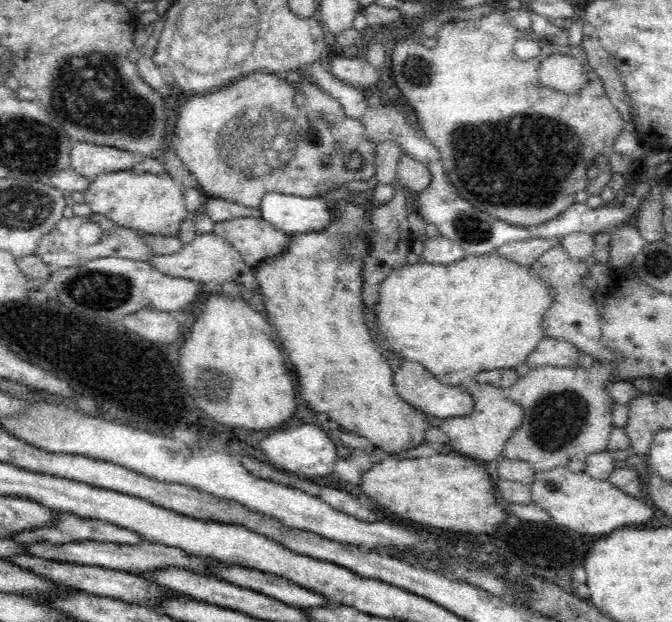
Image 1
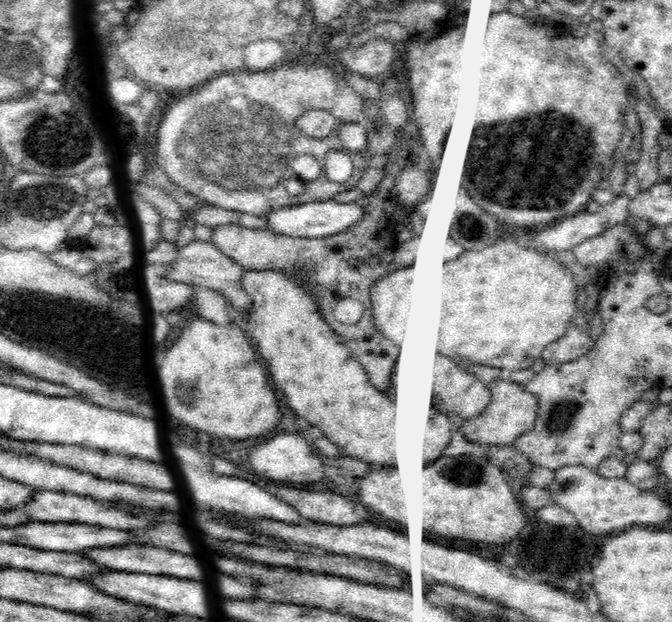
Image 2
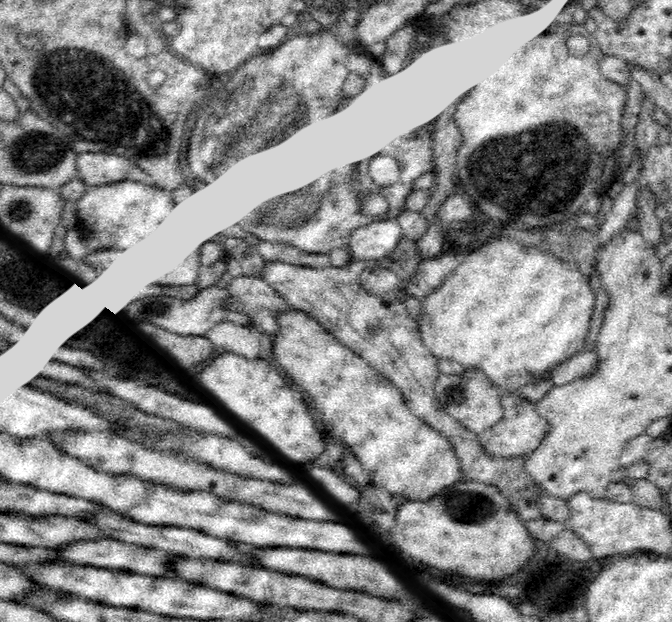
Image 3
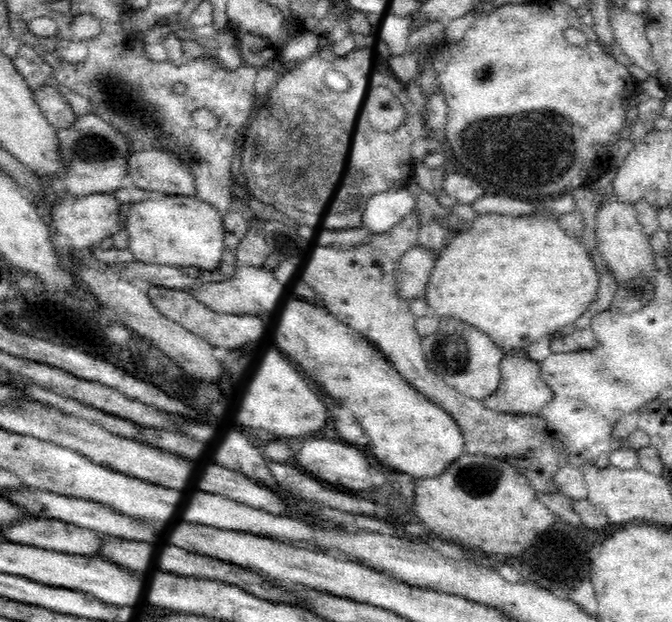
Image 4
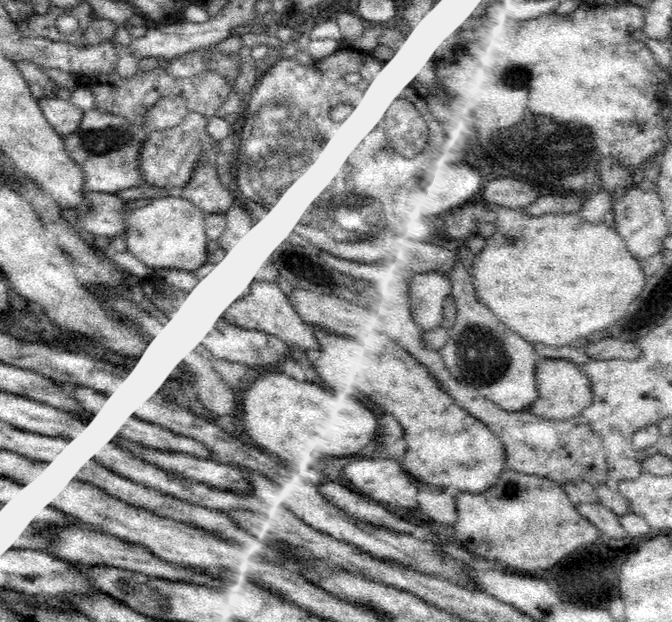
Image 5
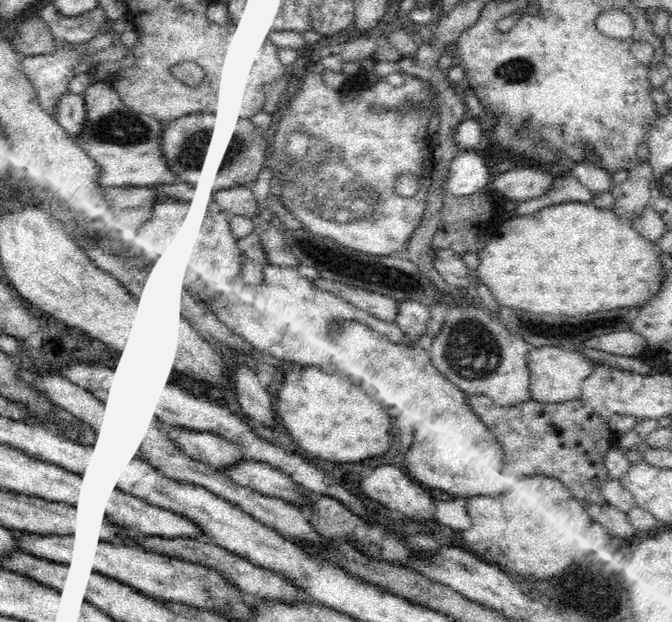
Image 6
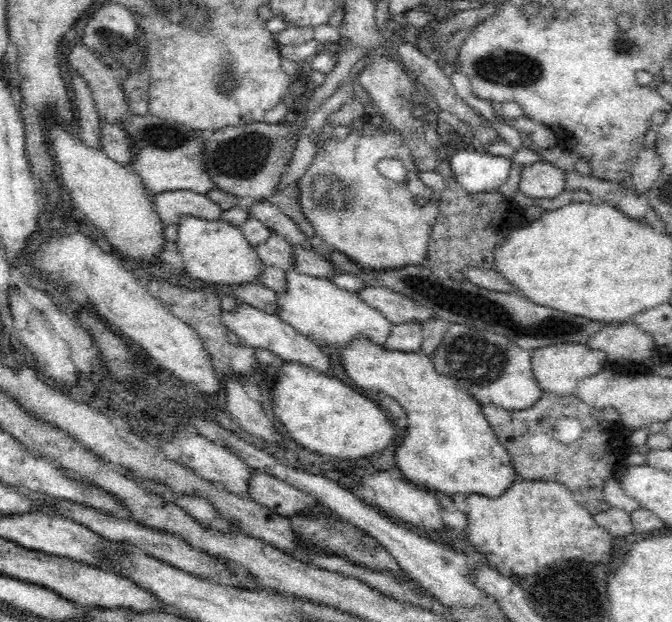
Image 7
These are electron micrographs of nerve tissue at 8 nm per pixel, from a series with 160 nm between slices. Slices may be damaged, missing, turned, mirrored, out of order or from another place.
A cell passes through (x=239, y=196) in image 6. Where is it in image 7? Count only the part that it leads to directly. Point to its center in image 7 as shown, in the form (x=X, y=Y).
(x=272, y=218)

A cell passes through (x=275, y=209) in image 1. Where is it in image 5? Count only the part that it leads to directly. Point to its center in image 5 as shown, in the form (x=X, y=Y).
(x=451, y=187)

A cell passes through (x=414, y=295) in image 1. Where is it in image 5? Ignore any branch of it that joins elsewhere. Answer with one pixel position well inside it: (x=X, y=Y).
(x=553, y=278)

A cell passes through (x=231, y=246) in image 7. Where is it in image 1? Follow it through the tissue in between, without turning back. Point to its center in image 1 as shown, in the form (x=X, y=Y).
(x=150, y=204)

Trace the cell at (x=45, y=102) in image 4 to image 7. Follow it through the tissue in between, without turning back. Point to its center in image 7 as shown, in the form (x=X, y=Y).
(x=114, y=142)

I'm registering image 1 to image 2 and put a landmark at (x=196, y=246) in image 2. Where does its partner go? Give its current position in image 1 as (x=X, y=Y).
(x=220, y=243)

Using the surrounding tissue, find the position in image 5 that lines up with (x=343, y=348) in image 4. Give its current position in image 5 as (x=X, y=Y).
(x=375, y=359)

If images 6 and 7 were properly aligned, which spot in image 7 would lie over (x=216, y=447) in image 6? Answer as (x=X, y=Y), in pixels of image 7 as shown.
(x=188, y=437)

